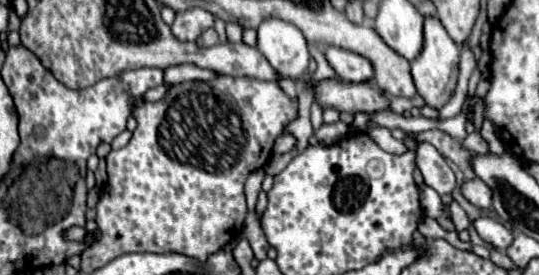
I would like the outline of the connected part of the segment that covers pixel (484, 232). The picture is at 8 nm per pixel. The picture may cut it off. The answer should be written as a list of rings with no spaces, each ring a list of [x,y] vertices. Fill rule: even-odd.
[[[479,217],[479,219],[475,219],[473,227],[479,233],[479,237],[483,241],[491,243],[495,249],[505,251],[511,245],[511,241],[513,241],[511,231],[505,225],[501,225],[499,221],[491,219],[491,217]]]

